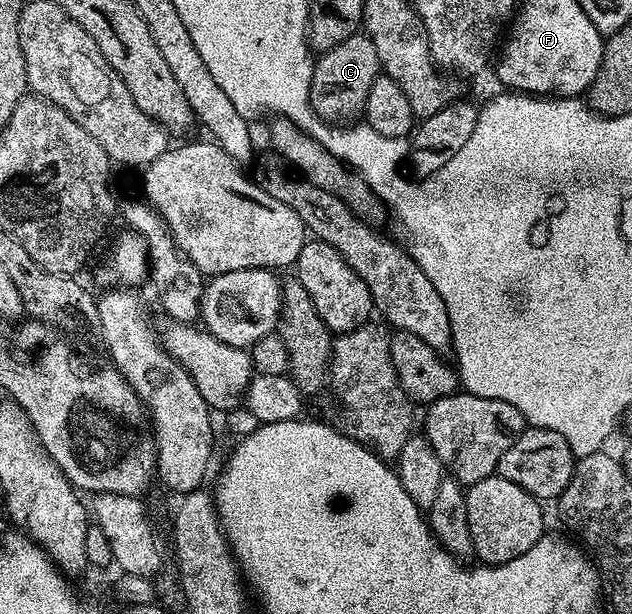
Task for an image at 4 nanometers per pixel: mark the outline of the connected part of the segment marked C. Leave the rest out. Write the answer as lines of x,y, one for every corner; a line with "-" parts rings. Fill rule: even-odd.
360,32
349,36
349,40
341,40
337,48
322,51
314,59
311,68
311,107
324,120
334,120
339,124
350,123
362,115
365,96
369,94
370,85
380,73
377,47
371,35

